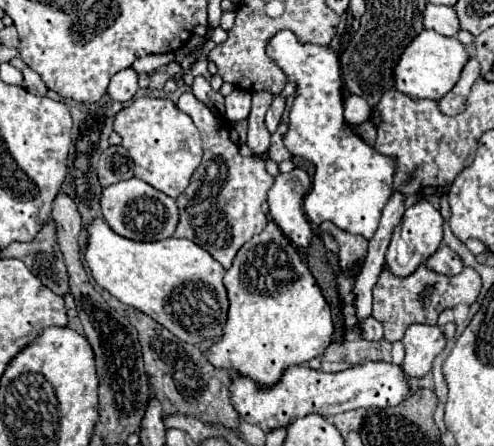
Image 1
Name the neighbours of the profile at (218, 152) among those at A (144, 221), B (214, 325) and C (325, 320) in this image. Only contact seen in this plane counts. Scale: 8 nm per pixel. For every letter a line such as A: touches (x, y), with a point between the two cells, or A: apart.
A: touches (178, 216)
B: touches (201, 248)
C: touches (245, 243)

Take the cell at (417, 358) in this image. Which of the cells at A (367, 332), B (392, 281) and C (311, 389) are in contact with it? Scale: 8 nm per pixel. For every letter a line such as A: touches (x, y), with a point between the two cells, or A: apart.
A: apart
B: touches (415, 323)
C: touches (404, 372)

